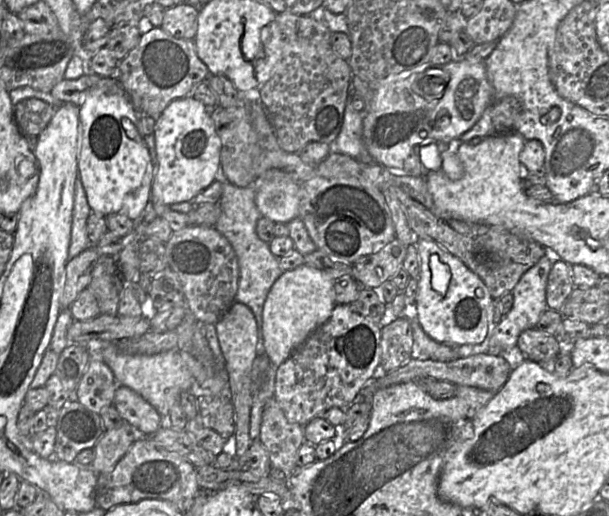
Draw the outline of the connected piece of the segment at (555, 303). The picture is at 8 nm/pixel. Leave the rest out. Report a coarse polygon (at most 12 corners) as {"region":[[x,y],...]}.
{"region":[[552,264],[547,308],[559,312],[573,290],[570,265]]}

